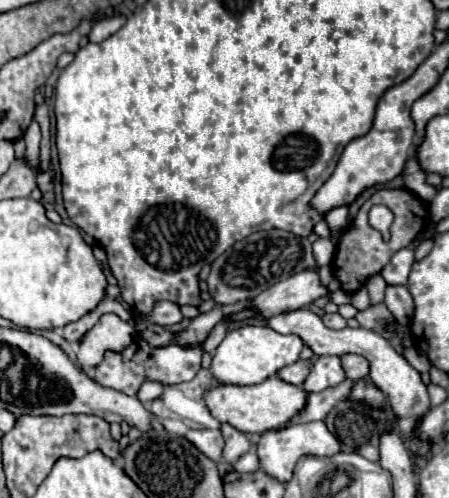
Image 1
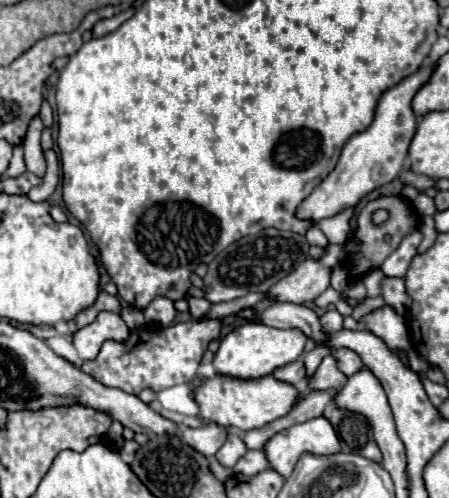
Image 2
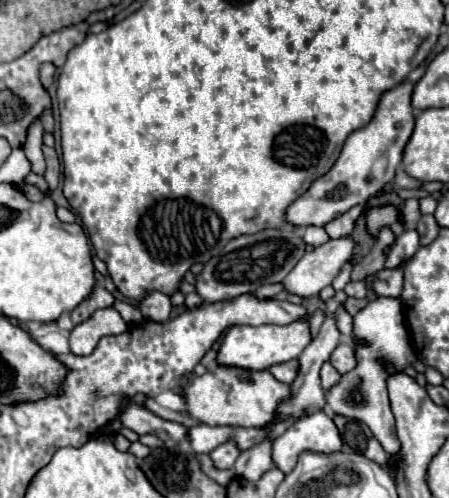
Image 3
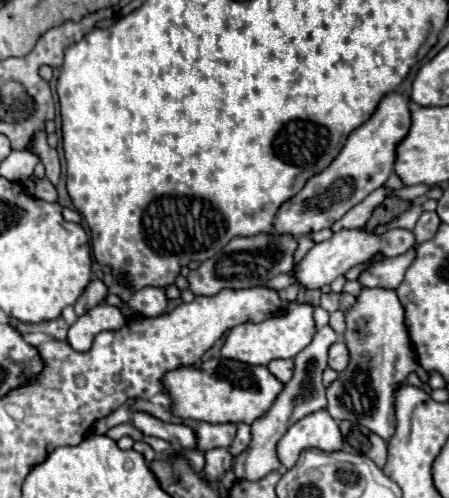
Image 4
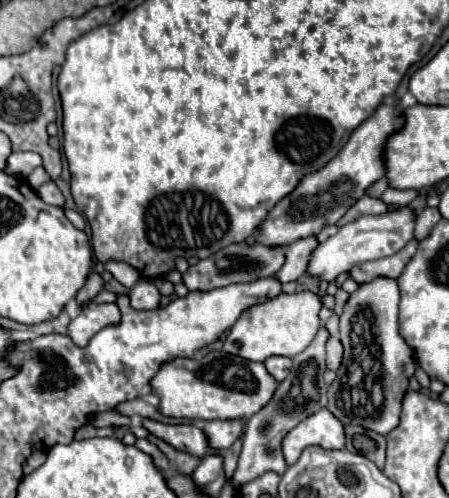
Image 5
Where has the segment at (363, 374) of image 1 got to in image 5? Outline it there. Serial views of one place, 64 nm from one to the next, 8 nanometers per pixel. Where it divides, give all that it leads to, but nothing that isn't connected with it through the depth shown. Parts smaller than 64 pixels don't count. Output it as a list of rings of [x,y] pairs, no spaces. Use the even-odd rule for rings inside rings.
[[[328,338],[328,344],[326,344],[326,364],[328,364],[328,370],[338,370],[340,364],[342,364],[342,344],[340,344],[340,338]]]

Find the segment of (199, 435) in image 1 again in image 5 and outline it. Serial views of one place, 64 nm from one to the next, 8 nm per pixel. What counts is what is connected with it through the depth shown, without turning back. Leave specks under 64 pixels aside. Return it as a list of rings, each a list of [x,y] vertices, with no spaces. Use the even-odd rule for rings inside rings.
[[[210,420],[204,424],[204,432],[214,448],[230,448],[244,430],[242,420]]]

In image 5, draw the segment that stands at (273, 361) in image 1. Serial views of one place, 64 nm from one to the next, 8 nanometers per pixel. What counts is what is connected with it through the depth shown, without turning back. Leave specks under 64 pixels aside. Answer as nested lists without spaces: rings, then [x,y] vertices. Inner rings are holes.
[[[310,290],[286,294],[280,292],[274,298],[268,298],[260,304],[254,304],[252,308],[244,310],[238,322],[230,328],[226,340],[224,340],[224,352],[242,356],[246,360],[264,362],[268,356],[296,356],[302,352],[316,332],[320,330],[322,322],[318,318],[318,312],[322,308],[322,296],[314,294]]]

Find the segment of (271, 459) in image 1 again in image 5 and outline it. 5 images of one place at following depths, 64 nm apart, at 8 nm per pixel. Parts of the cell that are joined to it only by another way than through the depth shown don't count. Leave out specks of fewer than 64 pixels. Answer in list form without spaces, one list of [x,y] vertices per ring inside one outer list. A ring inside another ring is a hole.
[[[320,408],[320,412],[314,412],[308,416],[308,420],[302,420],[296,428],[288,432],[288,436],[282,442],[286,464],[294,464],[302,450],[308,446],[322,446],[328,450],[344,450],[346,434],[344,424],[328,412],[328,408]]]

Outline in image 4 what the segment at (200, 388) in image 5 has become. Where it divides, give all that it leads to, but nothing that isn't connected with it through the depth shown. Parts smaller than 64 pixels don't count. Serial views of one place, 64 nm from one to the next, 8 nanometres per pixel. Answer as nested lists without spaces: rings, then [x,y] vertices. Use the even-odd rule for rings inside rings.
[[[214,356],[200,366],[174,368],[164,374],[164,390],[170,396],[170,412],[178,418],[204,420],[212,424],[220,422],[246,422],[252,424],[260,418],[274,402],[282,390],[282,382],[276,380],[266,366],[240,364],[238,360],[224,360],[224,356]]]

